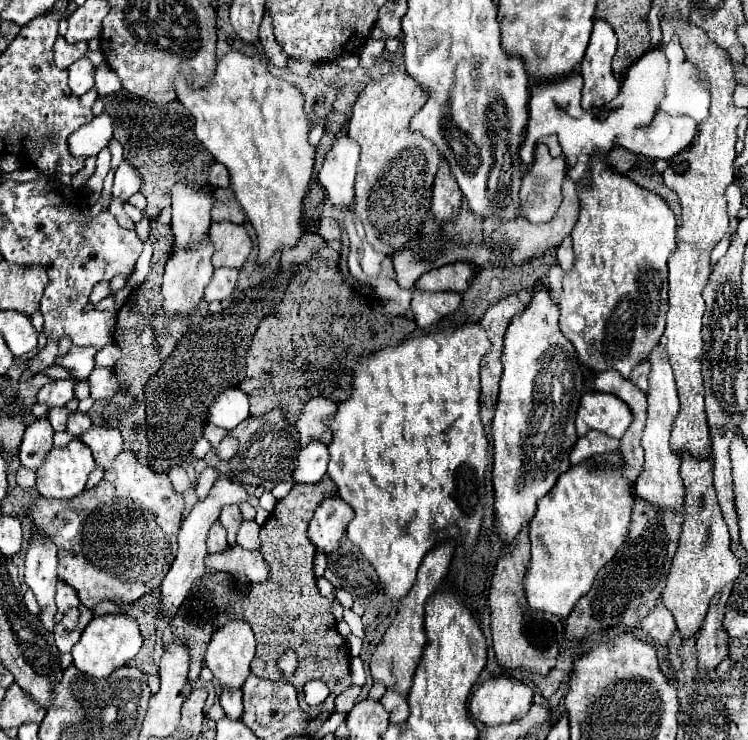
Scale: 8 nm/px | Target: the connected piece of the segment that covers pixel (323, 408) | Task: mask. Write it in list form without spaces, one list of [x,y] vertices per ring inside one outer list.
[[[312,398],[310,402],[306,402],[296,422],[296,430],[300,434],[300,440],[298,440],[300,448],[304,448],[314,440],[324,444],[332,440],[330,430],[324,426],[324,418],[332,416],[334,412],[336,412],[336,402],[332,402],[330,398]]]

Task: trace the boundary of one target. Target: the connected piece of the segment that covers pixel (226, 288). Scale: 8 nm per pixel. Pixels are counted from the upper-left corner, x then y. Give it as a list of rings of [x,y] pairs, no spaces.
[[[218,268],[214,270],[212,282],[208,284],[206,292],[204,292],[204,300],[206,302],[214,302],[214,300],[226,300],[234,286],[236,286],[236,278],[238,278],[238,270],[234,268]]]

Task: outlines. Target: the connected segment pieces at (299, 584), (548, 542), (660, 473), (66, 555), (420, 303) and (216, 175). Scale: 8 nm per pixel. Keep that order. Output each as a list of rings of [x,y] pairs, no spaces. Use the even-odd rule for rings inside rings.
[[[324,476],[318,484],[296,484],[286,498],[282,498],[266,524],[260,530],[260,554],[270,566],[270,582],[252,584],[252,588],[242,594],[230,574],[214,574],[202,580],[202,586],[212,590],[216,608],[218,608],[218,626],[230,618],[246,620],[256,636],[256,656],[252,660],[252,674],[282,674],[278,660],[288,650],[294,650],[298,656],[298,668],[286,680],[296,686],[300,696],[300,708],[308,712],[310,718],[316,718],[322,710],[334,710],[334,698],[344,692],[350,682],[350,654],[346,640],[336,630],[336,620],[332,616],[334,598],[322,598],[316,588],[316,576],[312,568],[314,544],[308,538],[308,522],[320,504],[320,500],[334,496],[336,484]],[[308,680],[322,680],[330,696],[320,706],[308,706],[304,702],[304,686]]]
[[[590,458],[588,464],[572,466],[566,474],[558,478],[554,488],[538,502],[536,514],[530,522],[532,558],[526,568],[526,576],[522,578],[522,588],[526,592],[526,600],[530,608],[550,612],[560,618],[566,618],[572,612],[578,598],[590,590],[598,570],[608,560],[612,560],[612,556],[624,544],[630,526],[632,500],[634,494],[630,492],[630,486],[626,484],[622,470],[604,466],[594,458]]]
[[[660,346],[652,348],[646,362],[650,364],[648,392],[646,392],[648,420],[646,420],[646,428],[642,432],[642,446],[646,450],[646,458],[644,458],[644,470],[640,472],[640,476],[634,484],[634,490],[636,490],[636,496],[640,496],[642,500],[648,500],[650,504],[656,504],[662,508],[672,508],[682,514],[684,486],[682,486],[682,478],[678,474],[680,456],[670,448],[670,430],[672,430],[674,416],[678,414],[678,408],[680,408],[678,394],[676,394],[676,380],[672,376],[670,362],[666,360],[666,354],[662,352]]]
[[[122,450],[114,458],[110,472],[104,474],[98,486],[84,490],[80,492],[80,496],[68,500],[38,496],[36,502],[26,508],[32,530],[54,540],[58,548],[58,578],[62,578],[68,586],[76,590],[80,602],[86,608],[94,608],[104,600],[116,604],[132,604],[140,596],[158,590],[168,572],[168,546],[176,546],[182,512],[184,498],[182,494],[172,490],[170,480],[140,464],[136,456],[128,450]]]
[[[412,288],[412,312],[420,328],[430,326],[442,316],[454,312],[460,306],[462,296],[458,292],[422,292]]]
[[[212,164],[208,170],[208,182],[212,186],[220,186],[220,188],[230,188],[230,174],[226,170],[226,166],[222,164]]]

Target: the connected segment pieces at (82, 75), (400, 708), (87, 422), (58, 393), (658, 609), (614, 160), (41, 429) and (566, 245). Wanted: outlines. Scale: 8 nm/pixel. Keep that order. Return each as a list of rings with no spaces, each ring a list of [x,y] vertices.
[[[86,56],[80,58],[80,60],[76,60],[68,68],[68,74],[70,74],[70,90],[76,96],[82,96],[90,88],[94,88],[94,64]]]
[[[386,690],[386,694],[382,696],[382,704],[384,708],[390,712],[390,722],[398,724],[398,722],[406,722],[408,720],[408,714],[410,714],[410,708],[408,708],[408,696],[406,694],[400,694],[400,692],[394,692],[394,690]]]
[[[76,410],[76,412],[70,412],[66,426],[68,426],[66,430],[78,438],[82,432],[86,432],[86,430],[92,426],[92,420],[90,420],[90,416],[88,416],[88,414],[84,414],[84,412]]]
[[[66,378],[66,380],[52,380],[38,392],[38,402],[48,404],[50,408],[54,406],[66,406],[74,398],[74,386],[76,382]]]
[[[656,600],[656,606],[652,608],[652,612],[642,620],[642,630],[652,636],[656,642],[660,644],[668,644],[668,640],[672,638],[676,624],[674,624],[674,616],[670,614],[670,610],[662,604],[662,600]]]
[[[618,146],[618,148],[614,148],[614,152],[610,152],[608,160],[610,160],[610,164],[612,164],[612,168],[614,168],[614,170],[618,170],[618,172],[626,174],[628,170],[632,170],[632,168],[636,166],[638,156],[636,156],[636,154],[632,154],[632,152],[628,152],[626,148]]]
[[[46,416],[36,418],[36,422],[32,422],[24,432],[20,454],[18,454],[20,464],[30,470],[36,470],[52,448],[52,436],[54,430],[50,426],[50,420]]]
[[[564,238],[564,242],[558,246],[556,258],[558,258],[558,262],[560,262],[560,266],[562,266],[564,272],[570,270],[572,260],[574,260],[574,254],[572,254],[572,240],[570,240],[570,238]]]

